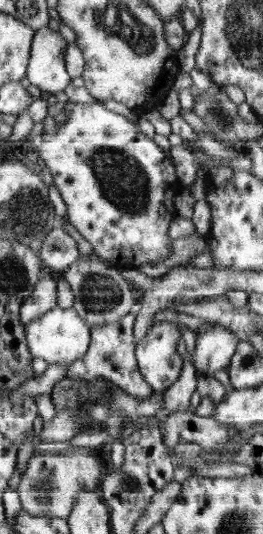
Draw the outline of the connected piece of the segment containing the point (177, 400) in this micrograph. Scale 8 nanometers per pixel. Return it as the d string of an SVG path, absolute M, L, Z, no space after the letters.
M183 352L183 373L179 376L179 381L175 382L163 395L163 408L173 412L181 412L189 409L191 397L197 390L197 380L199 377L194 362L191 362L191 356Z

